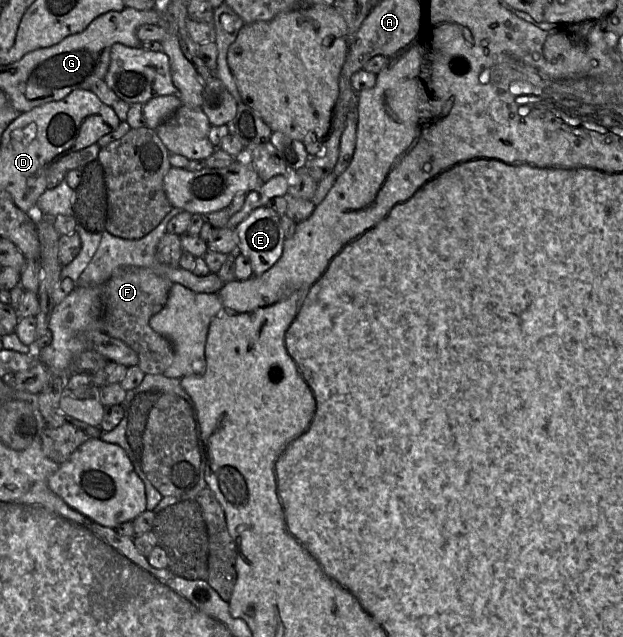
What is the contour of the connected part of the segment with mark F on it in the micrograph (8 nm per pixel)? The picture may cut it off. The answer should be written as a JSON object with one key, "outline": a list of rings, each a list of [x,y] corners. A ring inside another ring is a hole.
{"outline":[[[166,232],[156,250],[157,264],[148,267],[125,267],[115,272],[104,284],[105,310],[101,332],[125,342],[139,357],[138,366],[146,374],[163,374],[171,365],[174,350],[171,342],[152,329],[150,319],[165,306],[173,283],[163,275],[165,267],[180,267],[180,236]]]}

